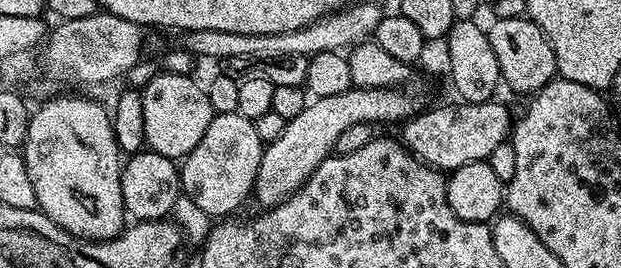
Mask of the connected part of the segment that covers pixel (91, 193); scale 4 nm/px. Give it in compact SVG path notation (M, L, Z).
M55 97L31 114L29 135L21 146L29 179L37 194L37 208L57 227L83 241L108 241L125 228L125 210L121 199L121 154L113 135L108 106L98 105L87 97Z

